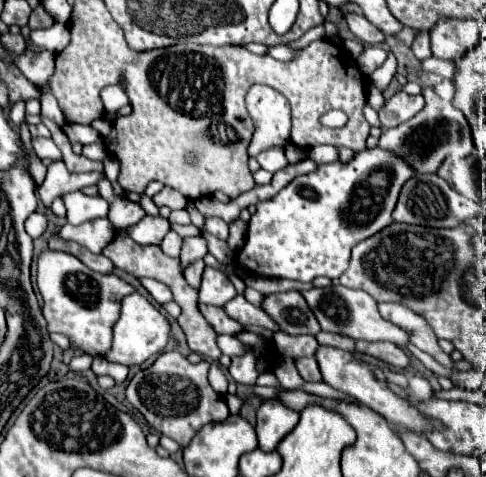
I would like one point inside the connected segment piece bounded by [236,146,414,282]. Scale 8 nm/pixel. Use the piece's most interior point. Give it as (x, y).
(307, 230)

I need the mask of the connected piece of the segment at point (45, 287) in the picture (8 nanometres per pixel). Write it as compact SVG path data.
M44 250L38 260L38 288L44 298L44 318L48 322L48 332L60 332L68 336L74 350L90 356L106 356L112 348L112 326L120 318L120 302L124 296L134 294L134 286L124 282L122 278L114 274L98 274L92 272L88 266L84 266L76 256L66 252L54 252Z

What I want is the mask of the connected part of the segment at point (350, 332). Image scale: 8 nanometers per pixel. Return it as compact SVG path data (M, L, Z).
M334 284L330 288L312 288L302 292L308 306L316 314L320 326L324 332L334 332L342 336L350 336L354 340L366 340L366 342L392 342L396 346L406 348L410 344L410 332L384 320L376 308L376 300L372 300L362 290L348 290L342 284Z

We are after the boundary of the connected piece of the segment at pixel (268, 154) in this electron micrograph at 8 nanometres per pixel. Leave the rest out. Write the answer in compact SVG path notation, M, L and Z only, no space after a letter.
M268 148L268 150L264 150L264 152L260 152L258 156L256 156L256 160L258 160L258 164L264 168L264 170L268 170L268 172L278 172L278 170L282 170L288 162L286 162L286 156L284 156L284 148Z

